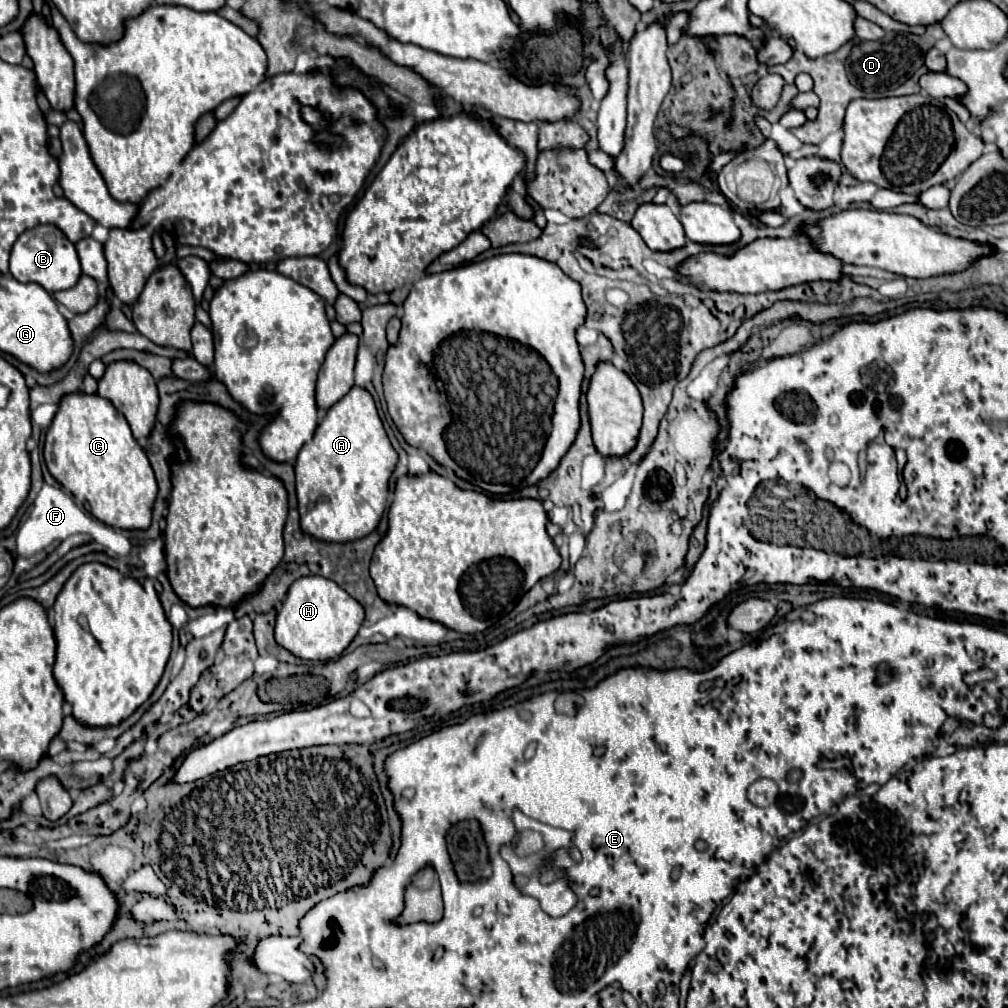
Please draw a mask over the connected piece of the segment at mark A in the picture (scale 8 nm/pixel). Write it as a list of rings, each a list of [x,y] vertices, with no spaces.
[[[351,387],[351,391],[337,401],[323,417],[323,423],[317,427],[313,439],[299,451],[295,461],[297,475],[297,499],[301,513],[301,529],[319,541],[357,541],[377,529],[381,515],[387,507],[389,479],[397,465],[397,453],[393,451],[389,437],[383,429],[383,423],[377,415],[373,397],[361,389]]]

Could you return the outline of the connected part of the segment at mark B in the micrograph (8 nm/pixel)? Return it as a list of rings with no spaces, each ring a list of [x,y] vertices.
[[[37,225],[19,235],[9,259],[9,273],[21,283],[39,283],[49,293],[71,289],[81,277],[81,265],[75,245],[55,225]]]

